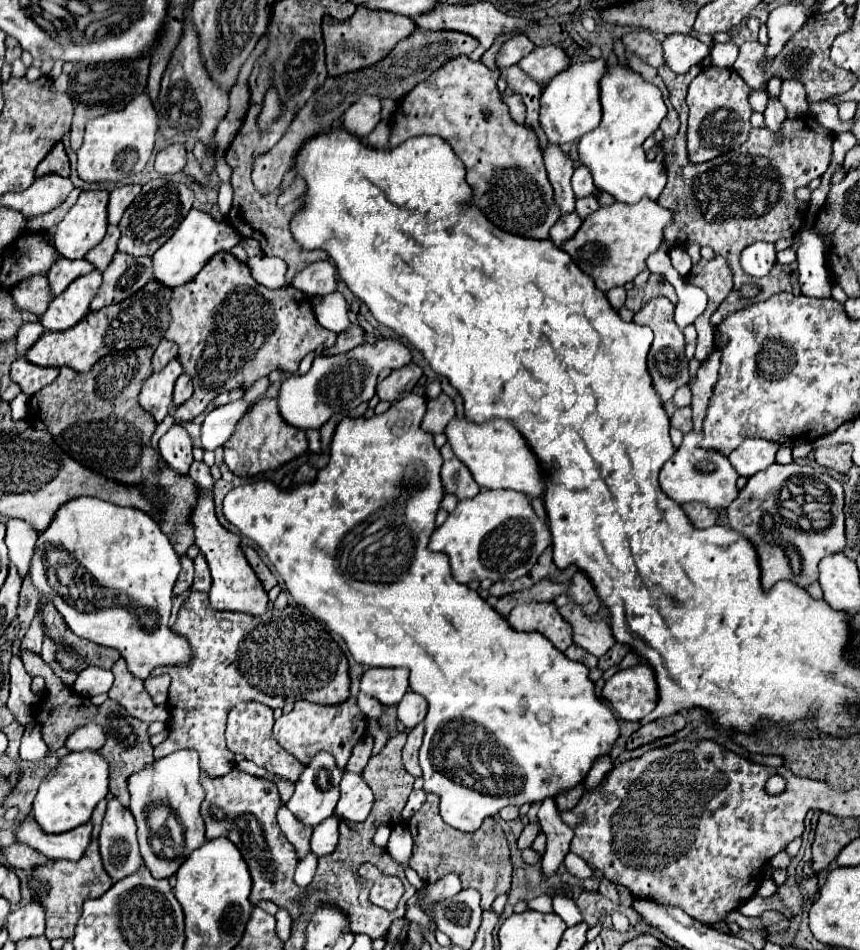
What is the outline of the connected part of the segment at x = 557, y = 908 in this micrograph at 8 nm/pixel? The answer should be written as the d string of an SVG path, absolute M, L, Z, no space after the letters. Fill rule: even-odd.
M554 896L552 904L554 912L557 913L563 921L565 921L567 927L571 927L581 921L584 921L583 916L571 898Z

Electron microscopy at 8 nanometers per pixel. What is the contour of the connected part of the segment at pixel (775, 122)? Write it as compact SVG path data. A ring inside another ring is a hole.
M769 99L767 109L763 111L763 115L765 115L765 127L767 127L769 131L773 131L775 135L781 135L783 121L787 119L783 105L781 105L777 99Z

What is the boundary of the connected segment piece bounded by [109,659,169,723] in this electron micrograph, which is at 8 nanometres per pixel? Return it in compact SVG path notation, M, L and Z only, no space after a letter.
M119 659L111 671L115 675L115 683L109 689L109 697L123 705L129 715L145 723L169 719L169 707L153 703L153 699L143 687L143 681L127 669L127 663L123 659Z

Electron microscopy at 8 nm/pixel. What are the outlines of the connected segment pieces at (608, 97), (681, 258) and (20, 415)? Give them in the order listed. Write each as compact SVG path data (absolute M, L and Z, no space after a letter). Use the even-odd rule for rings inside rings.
M621 65L607 67L607 75L601 79L601 105L601 125L579 141L579 163L591 169L597 189L611 193L617 201L637 203L645 195L657 199L668 177L663 163L647 160L643 141L659 129L659 123L667 115L661 91L631 69Z
M667 247L667 253L669 253L671 263L677 269L677 273L681 277L687 277L687 273L691 271L691 259L689 259L689 255L681 247Z
M19 393L13 401L11 401L11 411L13 411L13 419L19 421L19 419L25 419L27 415L27 395L25 393Z

